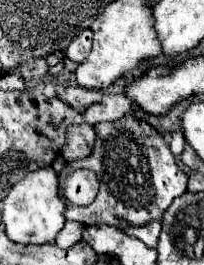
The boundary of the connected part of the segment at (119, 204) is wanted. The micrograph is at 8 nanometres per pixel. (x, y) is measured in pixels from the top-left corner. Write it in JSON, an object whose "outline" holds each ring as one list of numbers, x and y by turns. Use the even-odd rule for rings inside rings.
{"outline":[[131,114,115,122,97,124,95,132,97,140,93,154,79,162,67,164,61,180,77,168,87,168,95,172,101,188,89,206,67,206,67,220,77,220,85,226,113,226,117,220,123,220,129,226,145,226,153,220,161,220,171,202,187,192,187,174,179,170,163,134,159,134,147,122,139,122]]}

